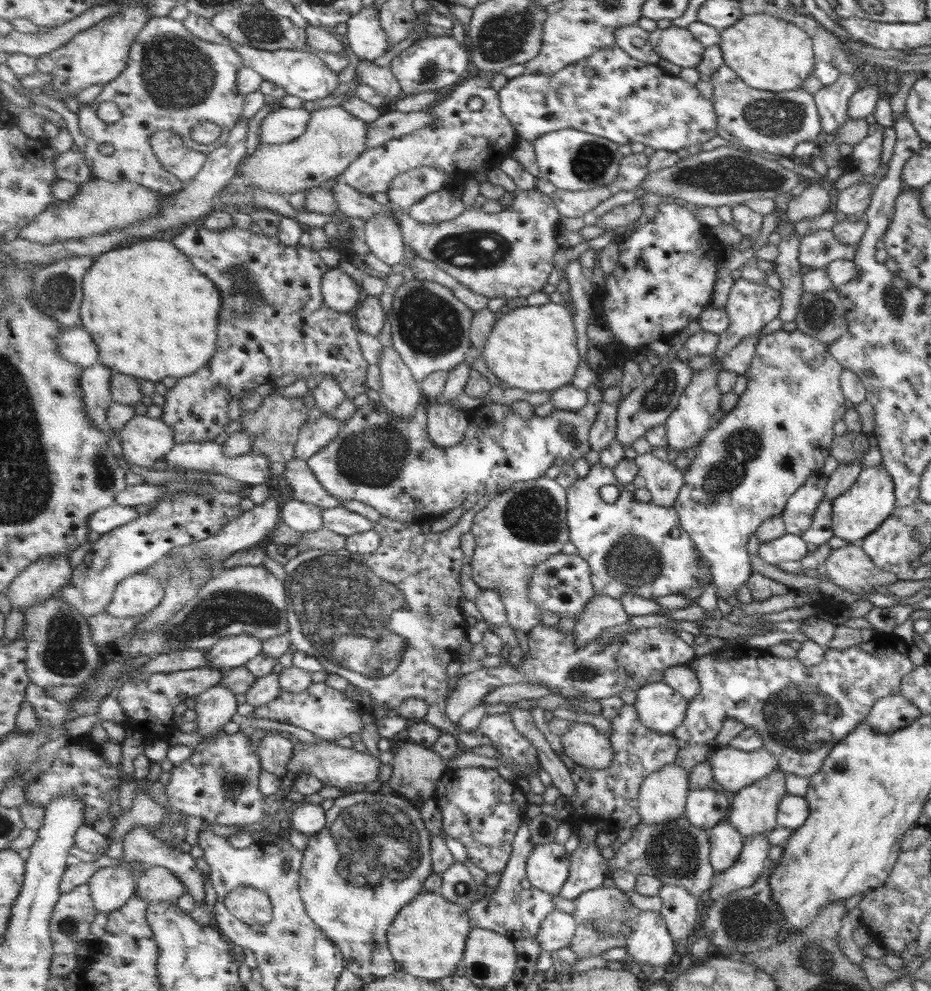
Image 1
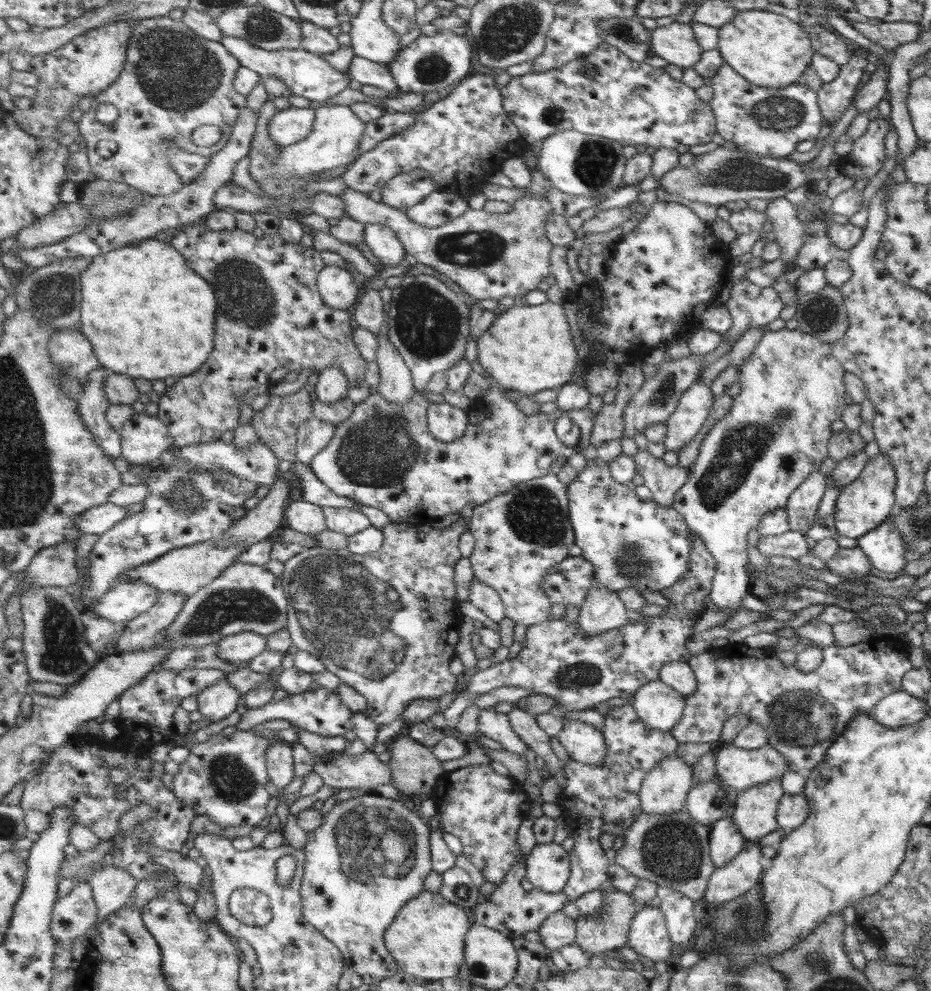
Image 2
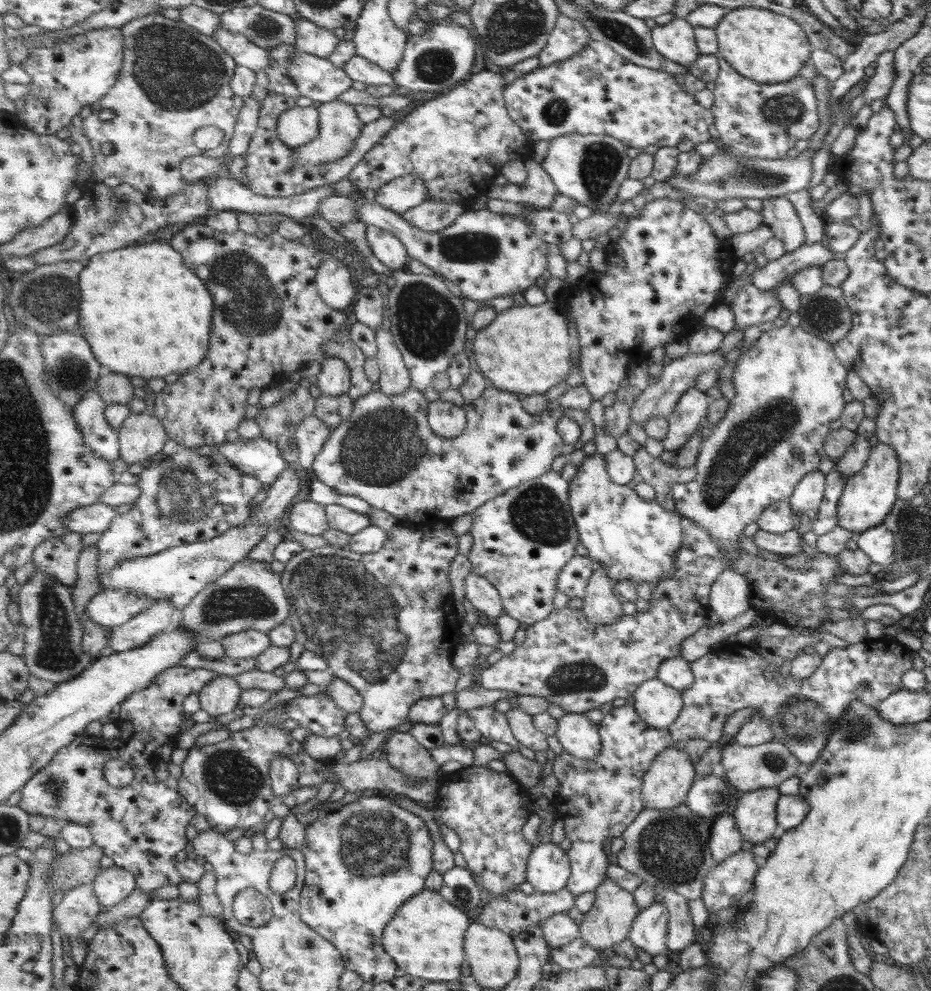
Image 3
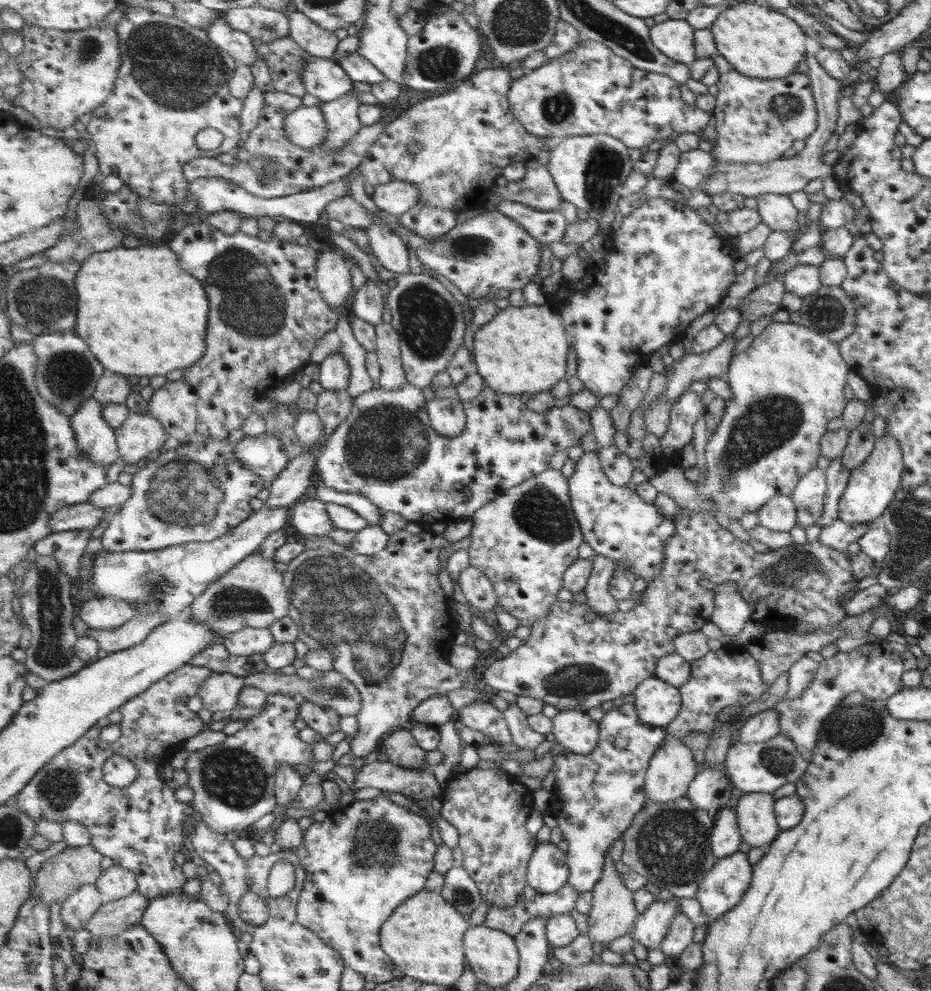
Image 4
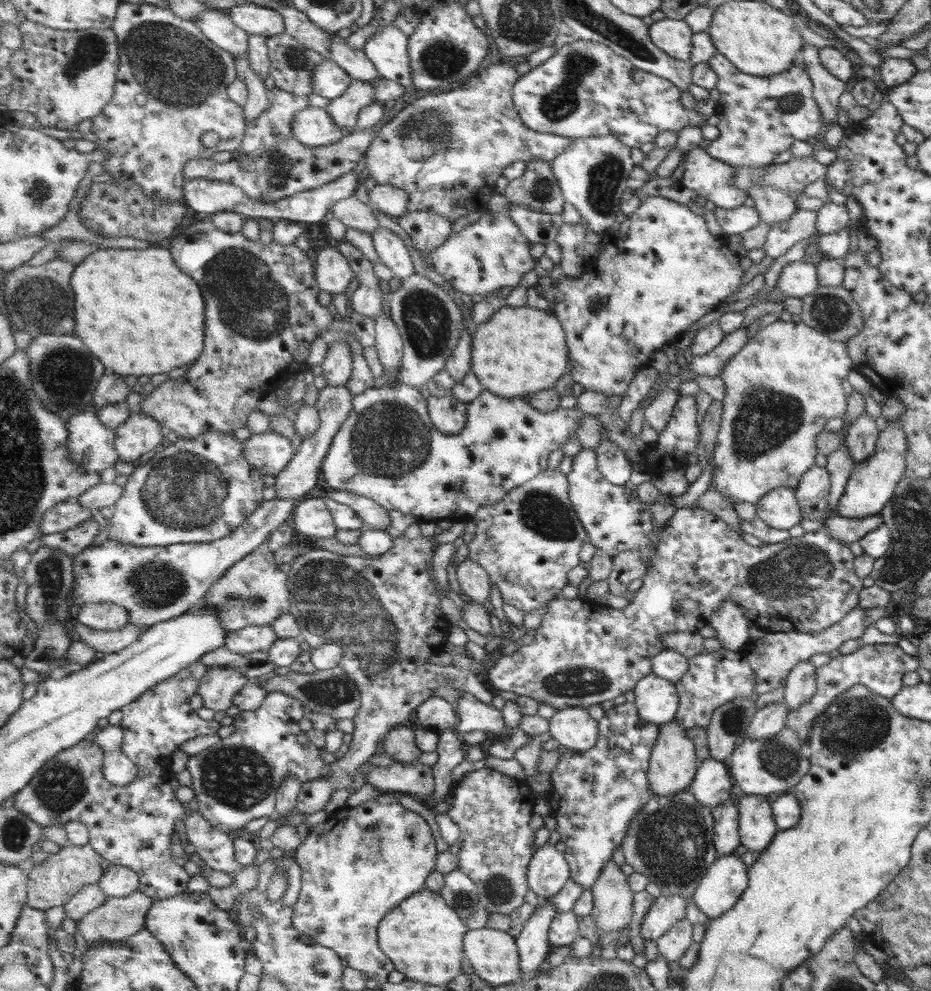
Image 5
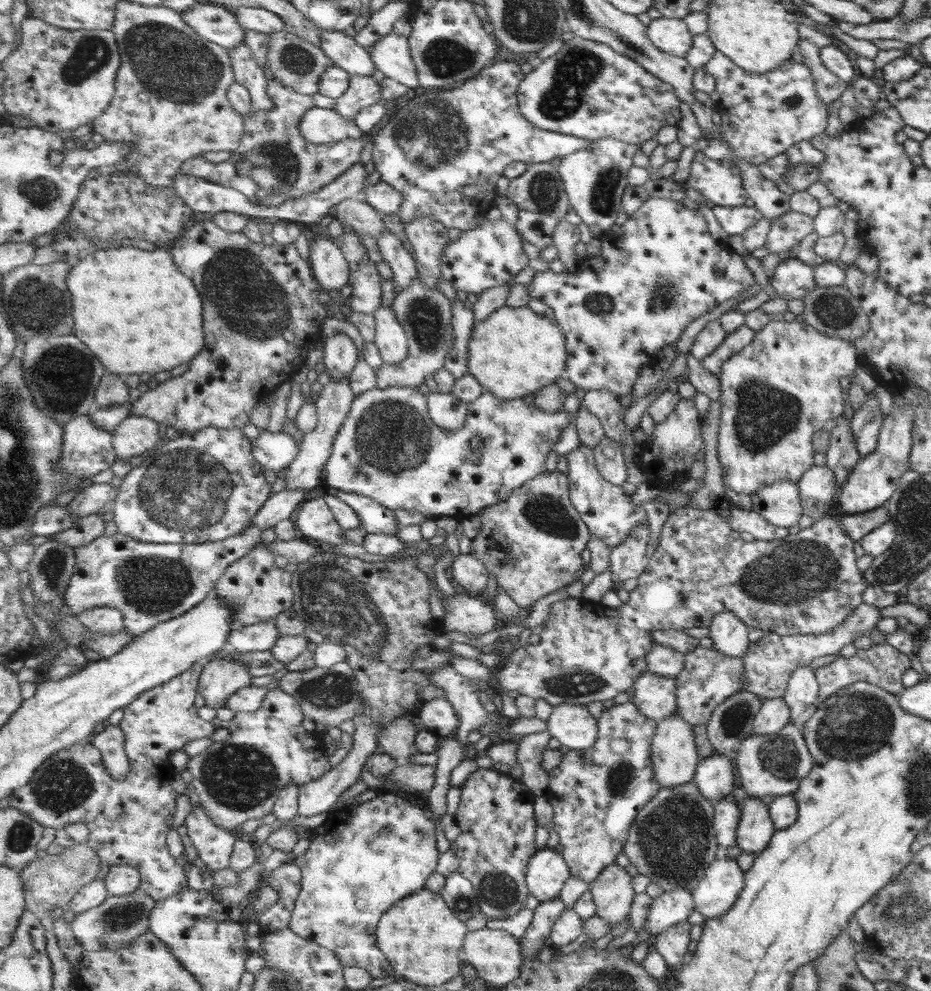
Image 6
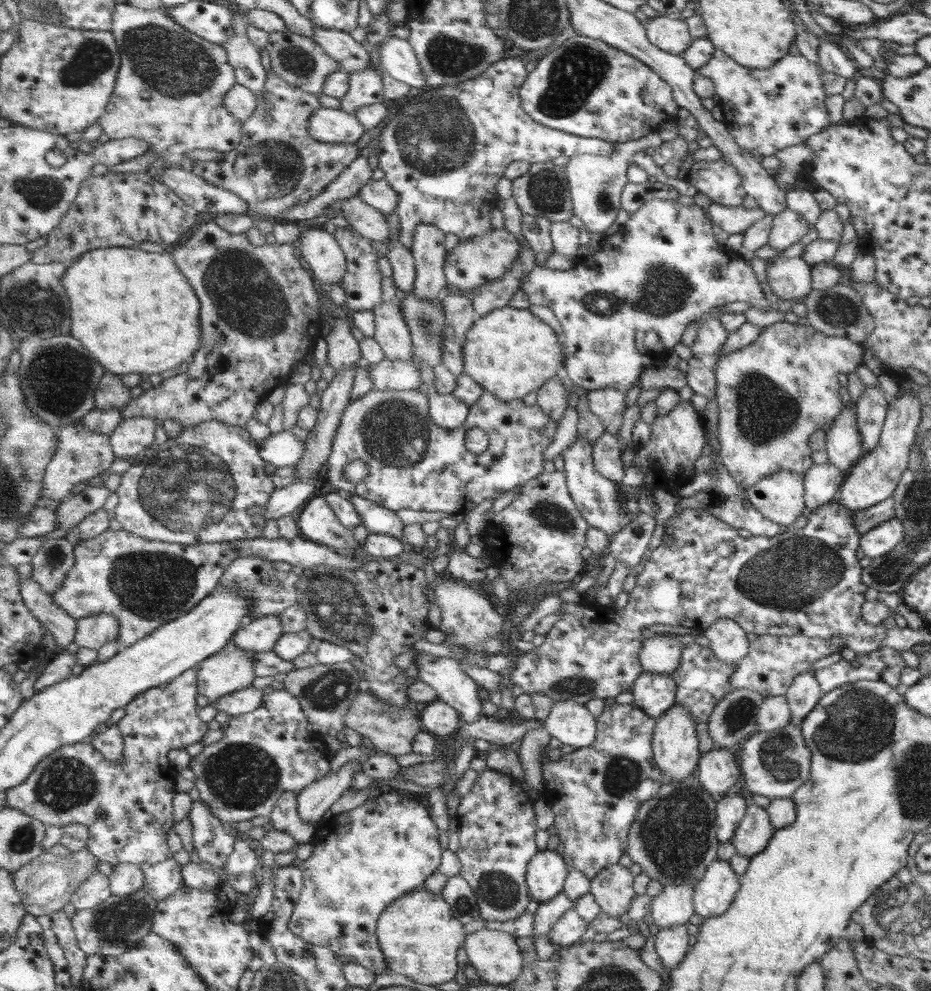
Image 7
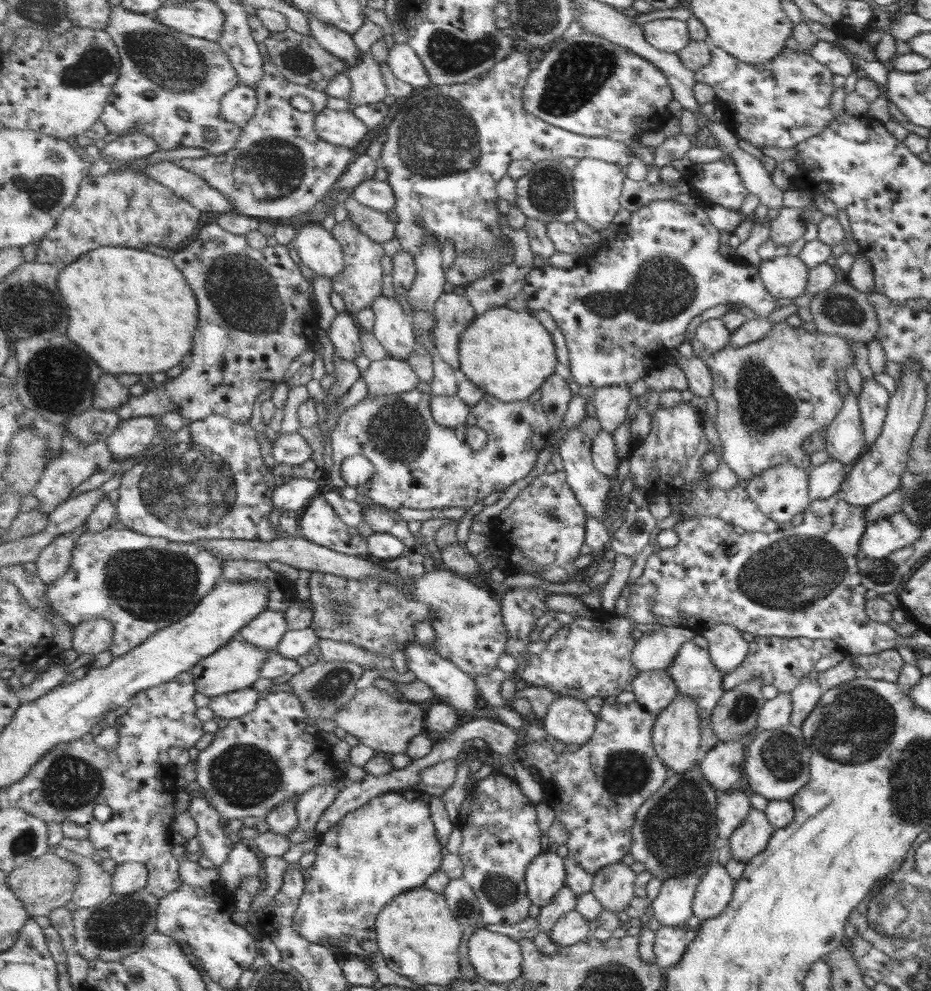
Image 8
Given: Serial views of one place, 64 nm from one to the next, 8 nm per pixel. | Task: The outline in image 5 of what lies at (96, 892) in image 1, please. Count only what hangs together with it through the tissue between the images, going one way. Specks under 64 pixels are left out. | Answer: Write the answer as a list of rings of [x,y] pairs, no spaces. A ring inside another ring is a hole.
[[[113,864],[107,868],[99,884],[108,898],[129,896],[141,886],[138,873],[131,868]]]

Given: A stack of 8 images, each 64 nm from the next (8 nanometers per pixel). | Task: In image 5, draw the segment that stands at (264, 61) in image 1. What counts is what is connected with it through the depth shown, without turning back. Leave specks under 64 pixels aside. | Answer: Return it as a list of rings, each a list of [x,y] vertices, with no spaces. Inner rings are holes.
[[[209,9],[195,24],[214,44],[232,53],[236,59],[248,58],[250,35],[235,25],[227,12]],[[323,59],[313,71],[313,93],[332,101],[343,96],[353,80],[335,61]]]

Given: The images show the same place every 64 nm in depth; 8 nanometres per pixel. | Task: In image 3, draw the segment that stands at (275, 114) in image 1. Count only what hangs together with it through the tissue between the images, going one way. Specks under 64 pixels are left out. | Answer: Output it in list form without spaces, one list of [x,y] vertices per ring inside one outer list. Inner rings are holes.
[[[317,106],[291,108],[279,116],[277,134],[287,146],[300,147],[317,137],[319,120]]]

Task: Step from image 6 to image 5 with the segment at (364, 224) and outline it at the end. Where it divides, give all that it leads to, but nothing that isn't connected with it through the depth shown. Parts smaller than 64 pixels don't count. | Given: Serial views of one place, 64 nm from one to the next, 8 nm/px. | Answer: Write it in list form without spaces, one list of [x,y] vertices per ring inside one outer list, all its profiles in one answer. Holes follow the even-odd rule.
[[[356,196],[335,203],[332,213],[334,218],[341,221],[346,227],[369,234],[375,233],[375,230],[380,227],[373,213],[373,206],[361,202]]]

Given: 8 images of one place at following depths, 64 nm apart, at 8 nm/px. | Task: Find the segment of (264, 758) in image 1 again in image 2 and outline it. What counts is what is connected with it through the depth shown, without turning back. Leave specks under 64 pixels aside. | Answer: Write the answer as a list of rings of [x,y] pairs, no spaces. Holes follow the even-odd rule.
[[[287,742],[271,743],[267,747],[268,772],[271,782],[277,790],[291,784],[295,778],[293,764],[293,745]]]

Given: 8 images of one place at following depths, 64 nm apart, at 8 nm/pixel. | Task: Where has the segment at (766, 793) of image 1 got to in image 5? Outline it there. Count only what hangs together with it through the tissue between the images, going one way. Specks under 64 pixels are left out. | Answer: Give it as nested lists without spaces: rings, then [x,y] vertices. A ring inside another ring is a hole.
[[[742,795],[735,802],[739,844],[747,851],[761,852],[778,831],[765,796]]]

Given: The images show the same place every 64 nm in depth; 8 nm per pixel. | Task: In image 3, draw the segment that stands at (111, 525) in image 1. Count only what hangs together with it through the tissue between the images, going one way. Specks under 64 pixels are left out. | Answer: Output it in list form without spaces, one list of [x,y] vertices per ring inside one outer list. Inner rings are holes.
[[[98,503],[74,510],[64,519],[64,526],[83,536],[89,536],[91,533],[101,535],[110,530],[114,519],[119,516],[117,508]]]

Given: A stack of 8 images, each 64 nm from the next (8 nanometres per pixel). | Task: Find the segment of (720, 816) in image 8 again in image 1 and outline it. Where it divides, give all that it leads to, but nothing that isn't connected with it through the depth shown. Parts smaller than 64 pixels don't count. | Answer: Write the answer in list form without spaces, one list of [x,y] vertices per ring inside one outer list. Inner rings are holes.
[[[725,818],[717,822],[713,828],[709,829],[709,860],[717,874],[726,870],[735,863],[739,852],[741,852],[743,837]]]

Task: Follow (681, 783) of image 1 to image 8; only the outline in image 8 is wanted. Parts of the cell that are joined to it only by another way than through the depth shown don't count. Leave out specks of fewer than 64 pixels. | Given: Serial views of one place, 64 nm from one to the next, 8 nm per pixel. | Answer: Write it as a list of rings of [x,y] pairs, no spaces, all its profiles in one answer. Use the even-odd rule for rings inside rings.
[[[678,692],[677,698],[659,716],[656,716],[654,727],[654,744],[657,756],[670,772],[685,774],[705,757],[705,750],[700,748],[700,719],[697,716],[697,702],[691,696],[683,696]]]

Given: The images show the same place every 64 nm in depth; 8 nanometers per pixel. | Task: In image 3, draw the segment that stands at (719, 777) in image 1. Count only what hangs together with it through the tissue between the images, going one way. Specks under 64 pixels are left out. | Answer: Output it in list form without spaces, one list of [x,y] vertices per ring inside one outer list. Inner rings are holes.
[[[771,740],[759,746],[741,746],[725,742],[721,748],[721,761],[719,764],[725,772],[723,780],[730,785],[737,794],[746,793],[755,789],[776,787],[787,777],[796,774],[797,758],[785,748],[785,745]]]

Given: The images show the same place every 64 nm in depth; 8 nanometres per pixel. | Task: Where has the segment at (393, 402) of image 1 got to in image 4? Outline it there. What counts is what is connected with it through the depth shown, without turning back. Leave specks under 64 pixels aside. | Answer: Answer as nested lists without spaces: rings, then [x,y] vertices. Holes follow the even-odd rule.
[[[391,323],[376,327],[378,361],[381,366],[379,385],[385,390],[399,390],[409,383],[402,359],[400,336]]]

